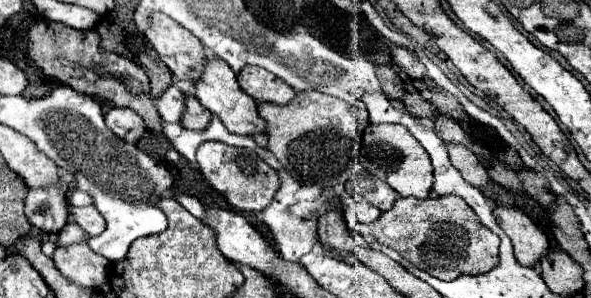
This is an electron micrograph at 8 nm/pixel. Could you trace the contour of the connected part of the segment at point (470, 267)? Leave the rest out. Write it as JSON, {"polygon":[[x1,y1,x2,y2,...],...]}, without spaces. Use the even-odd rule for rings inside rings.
{"polygon":[[456,195,426,199,400,197,394,207,382,213,374,223,360,225,358,233,370,235,382,245,392,247,414,267,442,281,452,281,460,275,482,275,498,265,500,239,484,227,466,201]]}

